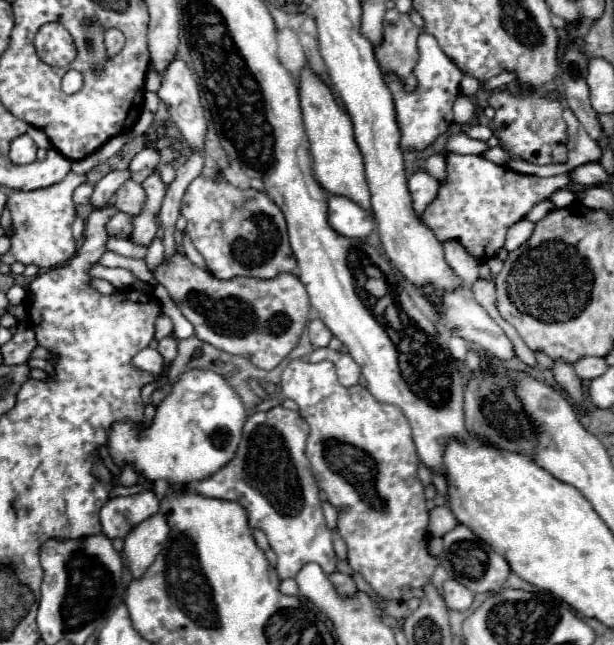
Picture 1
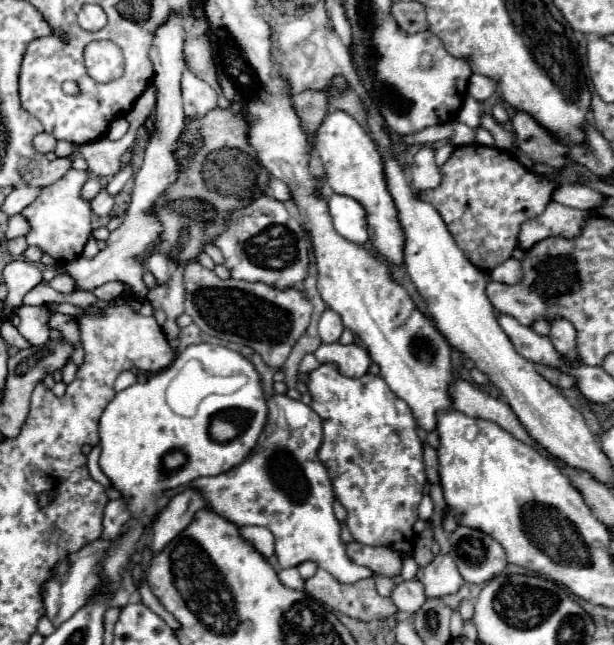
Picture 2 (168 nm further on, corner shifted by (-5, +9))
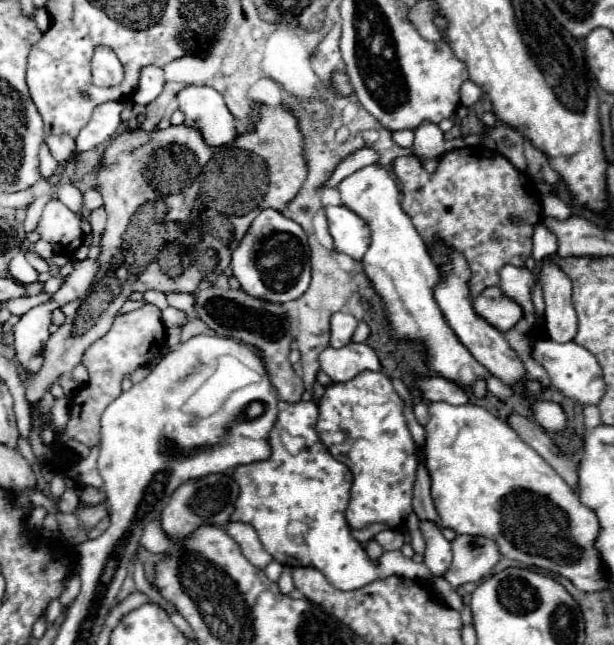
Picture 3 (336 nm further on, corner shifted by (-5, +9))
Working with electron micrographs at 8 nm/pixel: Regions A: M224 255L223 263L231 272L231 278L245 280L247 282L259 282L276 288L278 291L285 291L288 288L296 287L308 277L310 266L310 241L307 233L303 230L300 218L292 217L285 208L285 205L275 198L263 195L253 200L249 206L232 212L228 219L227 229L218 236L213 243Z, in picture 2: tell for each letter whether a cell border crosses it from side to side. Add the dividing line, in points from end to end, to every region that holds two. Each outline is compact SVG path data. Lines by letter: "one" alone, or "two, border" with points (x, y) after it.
A: one

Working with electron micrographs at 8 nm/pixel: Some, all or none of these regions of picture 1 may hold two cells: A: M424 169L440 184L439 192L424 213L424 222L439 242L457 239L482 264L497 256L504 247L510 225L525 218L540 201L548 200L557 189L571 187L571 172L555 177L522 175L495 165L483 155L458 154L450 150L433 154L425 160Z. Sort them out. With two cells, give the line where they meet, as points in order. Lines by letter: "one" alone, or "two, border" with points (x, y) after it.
A: two, border (445, 152), (446, 177), (439, 183)

